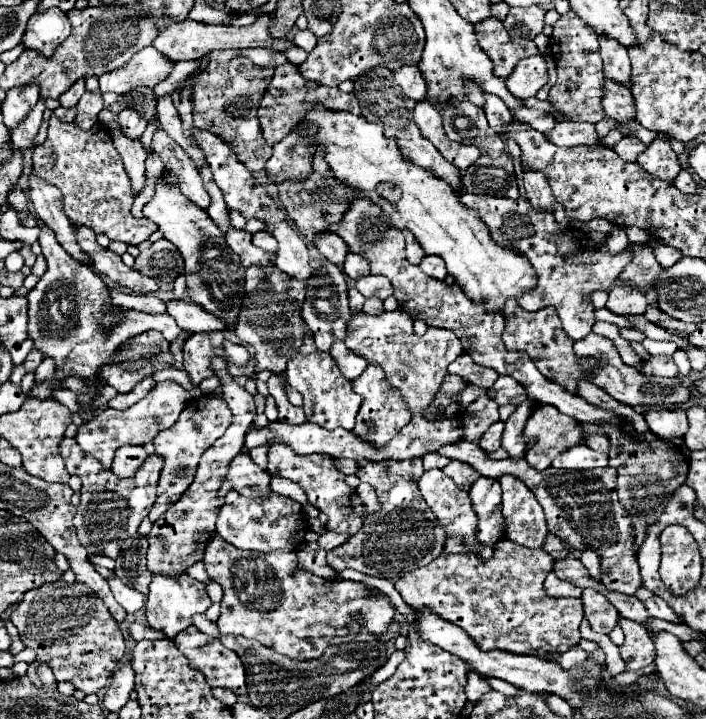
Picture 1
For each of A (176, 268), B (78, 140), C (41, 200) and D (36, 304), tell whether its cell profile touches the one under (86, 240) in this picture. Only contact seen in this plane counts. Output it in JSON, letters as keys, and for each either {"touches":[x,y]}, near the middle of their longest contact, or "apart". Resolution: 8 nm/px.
{"A":{"touches":[145,275]},"B":{"touches":[87,227]},"C":{"touches":[81,247]},"D":{"touches":[94,270]}}

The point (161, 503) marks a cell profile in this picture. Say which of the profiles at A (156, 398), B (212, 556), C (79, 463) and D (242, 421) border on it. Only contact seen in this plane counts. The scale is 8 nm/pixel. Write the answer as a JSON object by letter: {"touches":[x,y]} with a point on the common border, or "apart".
{"A":{"touches":[175,421]},"B":"apart","C":{"touches":[157,481]},"D":{"touches":[200,459]}}

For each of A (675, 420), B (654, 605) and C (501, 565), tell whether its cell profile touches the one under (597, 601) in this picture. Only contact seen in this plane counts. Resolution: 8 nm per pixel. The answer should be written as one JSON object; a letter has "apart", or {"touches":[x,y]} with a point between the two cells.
{"A":"apart","B":"apart","C":{"touches":[582,607]}}

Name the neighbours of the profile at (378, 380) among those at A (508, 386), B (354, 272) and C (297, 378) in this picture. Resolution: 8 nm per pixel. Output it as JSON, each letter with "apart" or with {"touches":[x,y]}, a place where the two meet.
{"A":"apart","B":"apart","C":{"touches":[361,403]}}

